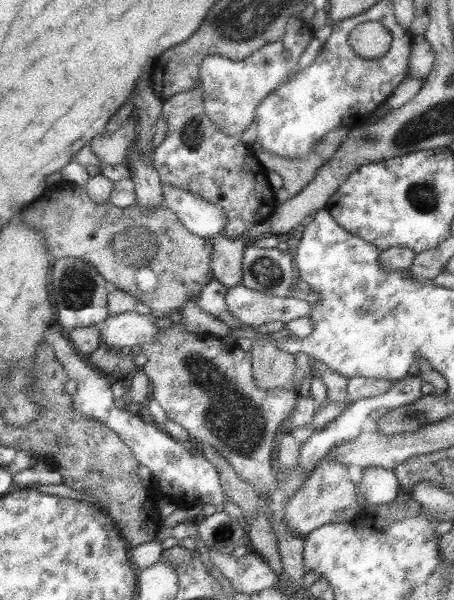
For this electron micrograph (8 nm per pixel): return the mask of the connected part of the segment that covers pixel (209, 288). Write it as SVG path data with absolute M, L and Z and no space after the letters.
M210 280L206 285L201 287L195 304L208 315L225 323L231 329L242 327L229 313L225 306L225 293L227 287L219 281Z

